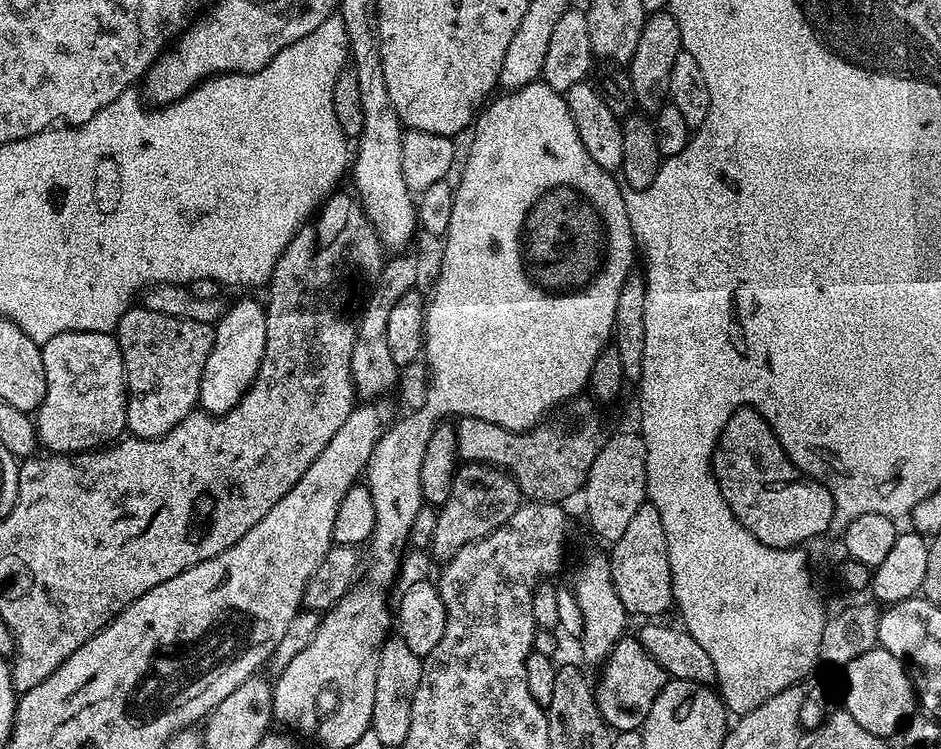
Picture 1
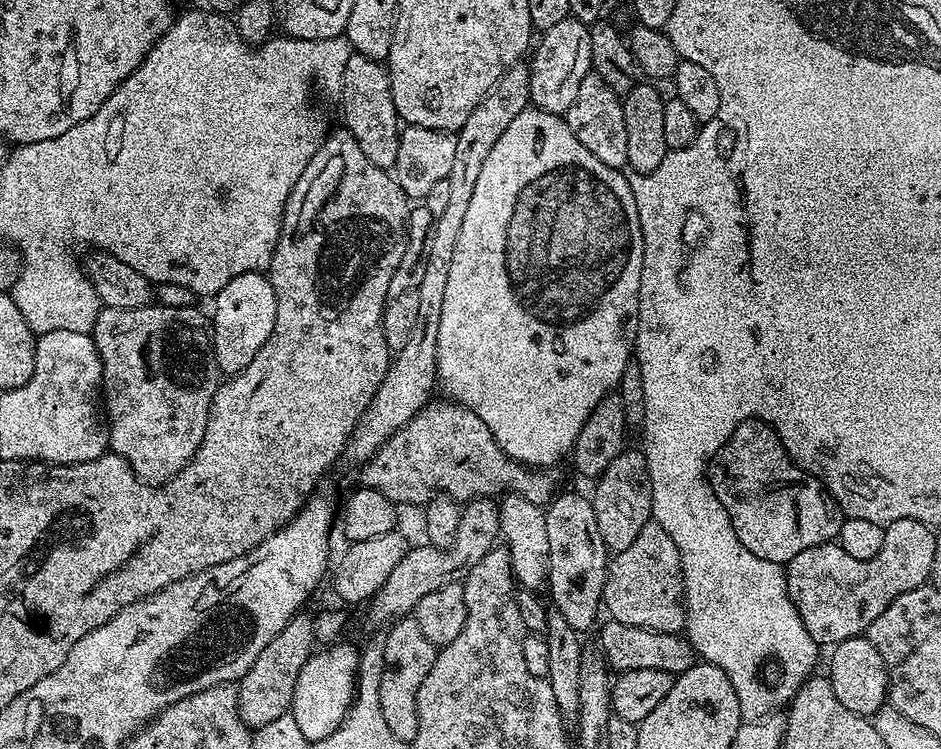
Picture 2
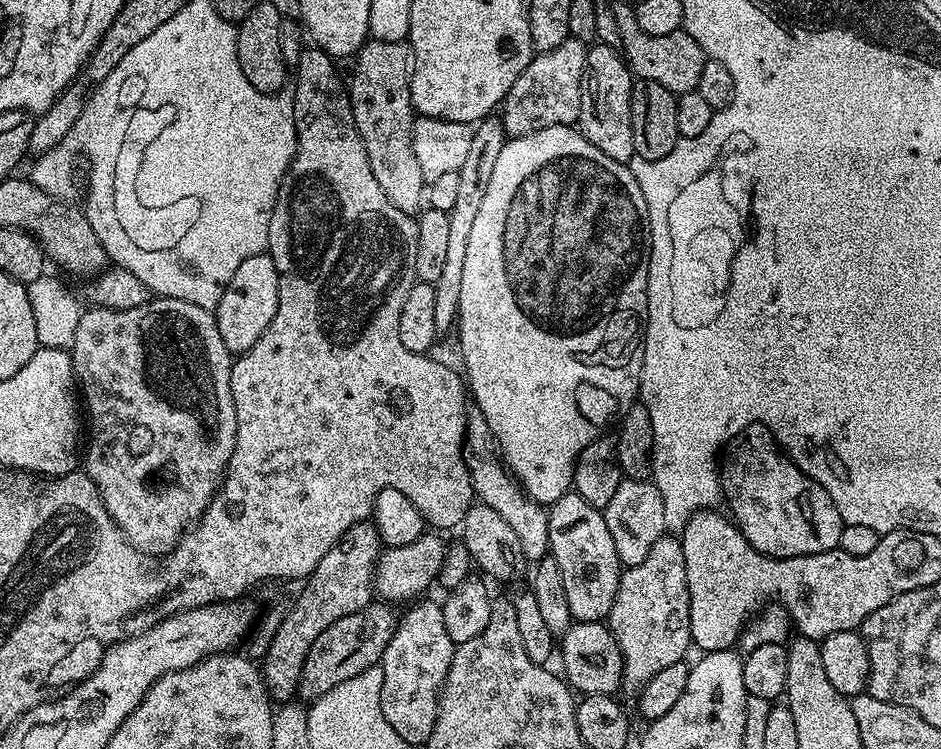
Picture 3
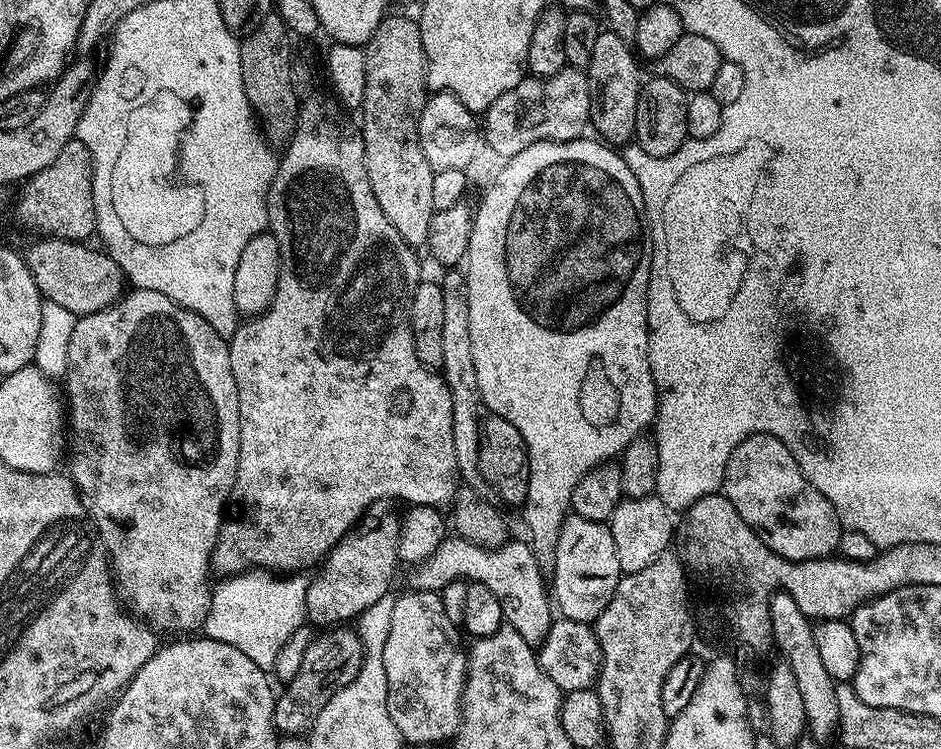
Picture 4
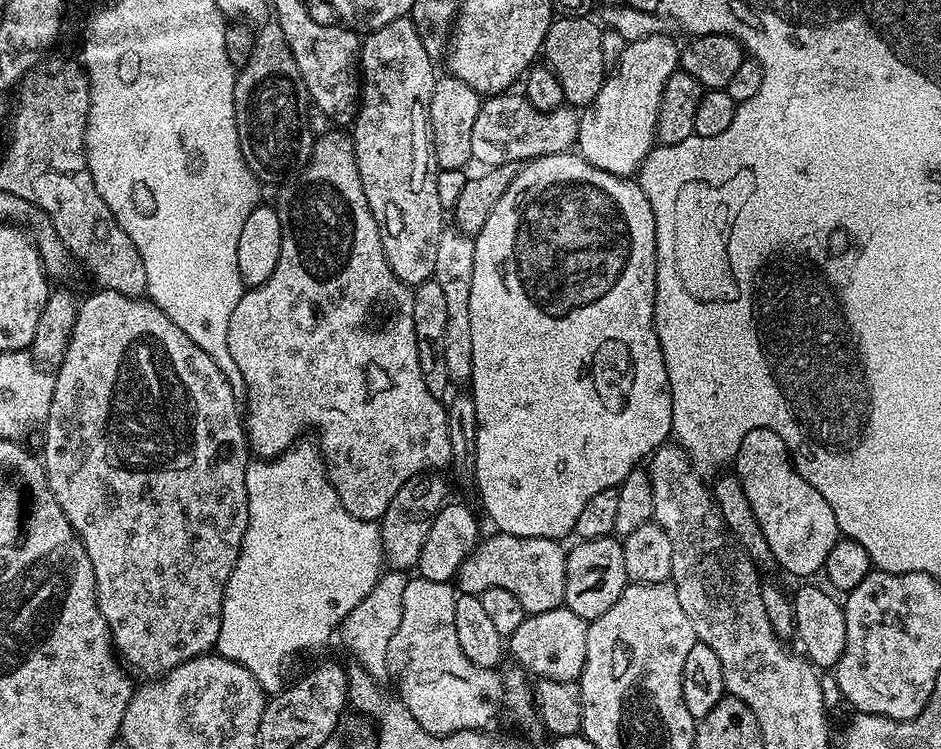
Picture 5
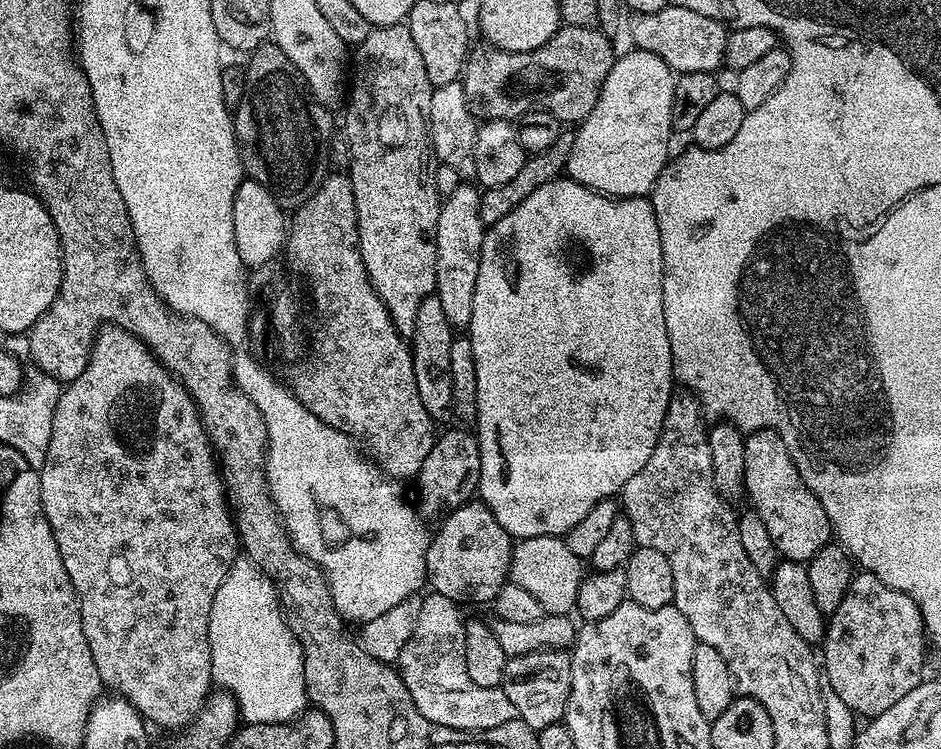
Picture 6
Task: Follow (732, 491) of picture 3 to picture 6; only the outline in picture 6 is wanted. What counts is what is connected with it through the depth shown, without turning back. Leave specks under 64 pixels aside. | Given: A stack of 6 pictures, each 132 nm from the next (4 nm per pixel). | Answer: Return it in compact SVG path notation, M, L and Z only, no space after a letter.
M763 428L745 435L746 470L744 471L744 490L747 499L752 499L751 511L762 518L774 546L785 560L806 562L822 546L833 539L834 533L822 502L808 489L804 479L798 474L790 458L788 448L776 432Z

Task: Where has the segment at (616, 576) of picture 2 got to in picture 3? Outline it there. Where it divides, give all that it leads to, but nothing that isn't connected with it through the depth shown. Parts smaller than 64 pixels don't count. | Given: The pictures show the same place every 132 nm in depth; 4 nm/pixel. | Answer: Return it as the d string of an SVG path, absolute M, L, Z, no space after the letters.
M675 535L660 536L658 542L650 546L650 554L646 554L642 562L621 571L616 601L606 623L624 656L623 687L628 687L632 694L639 693L644 684L650 682L654 674L658 674L658 670L666 670L666 666L674 666L674 662L687 657L688 648L693 647L690 634L690 598L686 586L686 558L682 558L682 546Z

